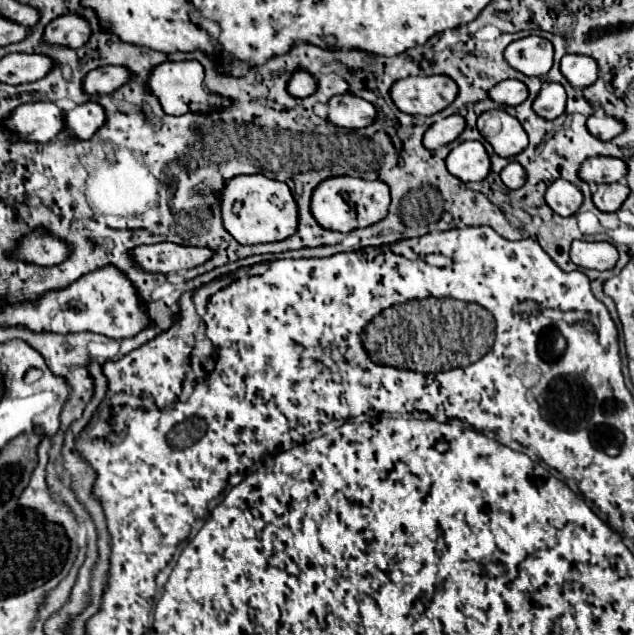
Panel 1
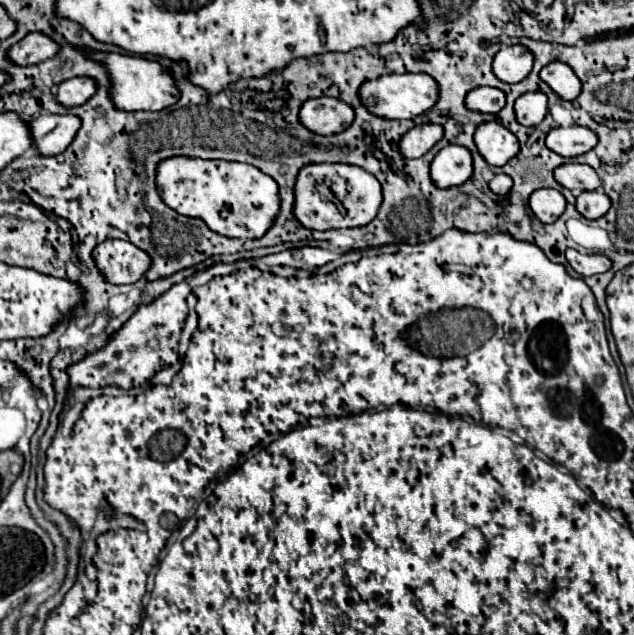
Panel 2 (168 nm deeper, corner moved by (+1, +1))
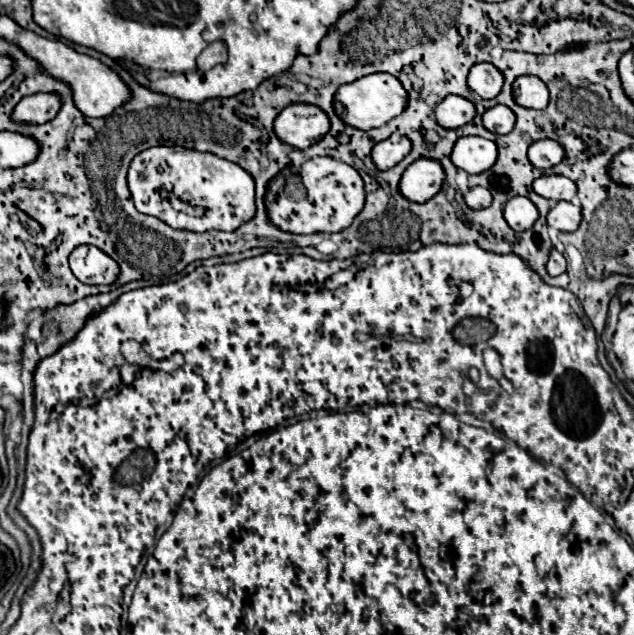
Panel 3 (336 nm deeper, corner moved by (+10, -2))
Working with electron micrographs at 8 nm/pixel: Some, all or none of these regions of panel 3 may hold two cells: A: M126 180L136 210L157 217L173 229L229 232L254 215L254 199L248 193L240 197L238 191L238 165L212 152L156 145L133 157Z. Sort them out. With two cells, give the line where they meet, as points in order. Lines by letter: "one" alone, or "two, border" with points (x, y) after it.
A: one

